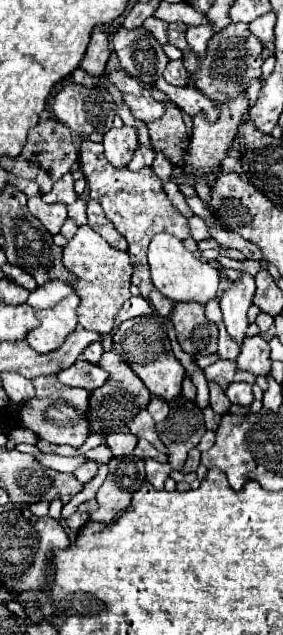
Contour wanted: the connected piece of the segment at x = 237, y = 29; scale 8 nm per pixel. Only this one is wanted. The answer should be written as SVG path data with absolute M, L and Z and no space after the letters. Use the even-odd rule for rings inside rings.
M231 23L229 27L225 27L225 33L217 33L215 37L211 37L211 43L207 45L207 59L203 61L203 69L195 77L195 87L209 99L237 95L239 87L247 89L249 81L261 75L261 49L263 45L249 33L247 23Z

